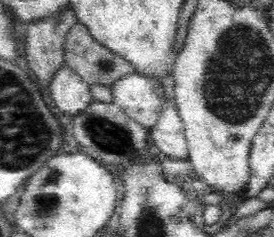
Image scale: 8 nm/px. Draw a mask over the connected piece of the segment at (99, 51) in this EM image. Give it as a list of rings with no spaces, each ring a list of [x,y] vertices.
[[[78,21],[68,31],[67,38],[64,40],[63,51],[64,66],[89,86],[100,85],[112,87],[115,85],[115,82],[124,77],[132,76],[135,73],[135,69],[129,65],[129,62],[123,57],[111,53],[105,46],[99,45],[88,34],[87,28]]]

